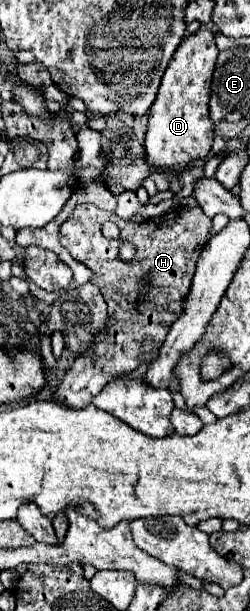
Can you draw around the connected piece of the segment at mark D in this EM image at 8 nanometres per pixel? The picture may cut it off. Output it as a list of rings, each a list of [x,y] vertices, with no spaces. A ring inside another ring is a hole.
[[[206,27],[184,37],[184,41],[178,45],[168,69],[162,75],[158,97],[148,113],[144,147],[154,167],[184,169],[194,159],[208,155],[214,139],[214,123],[208,115],[208,99],[218,53],[220,51],[214,43],[214,33]]]

